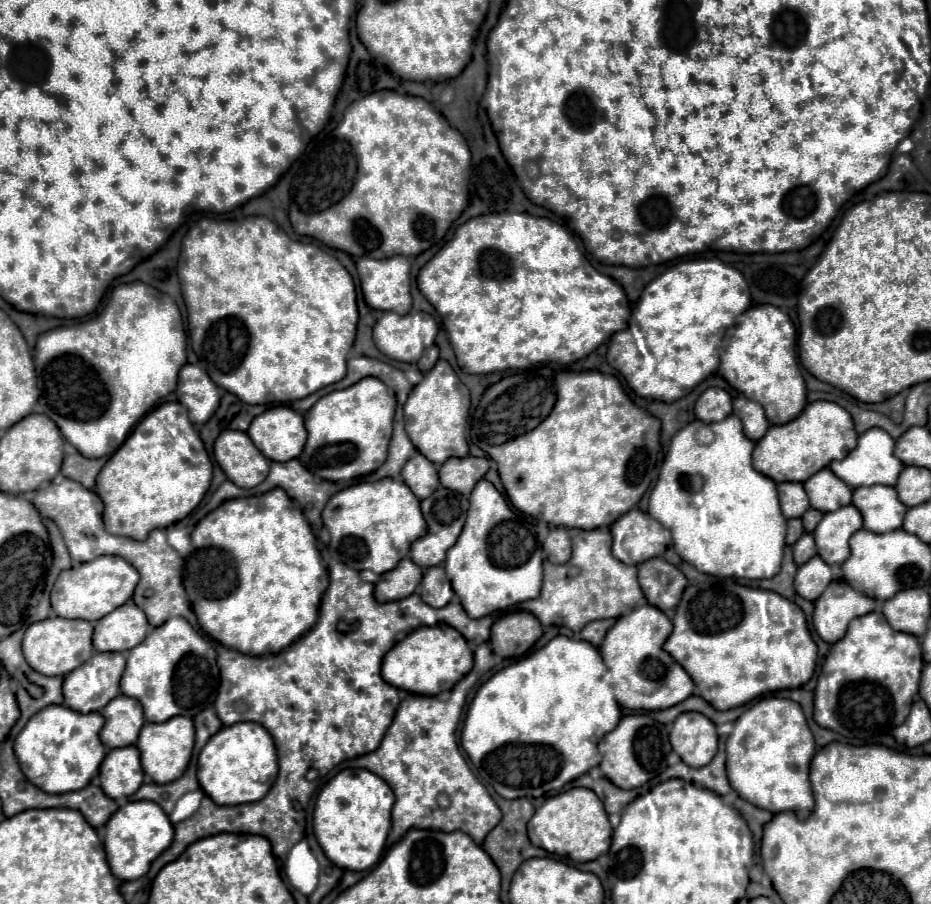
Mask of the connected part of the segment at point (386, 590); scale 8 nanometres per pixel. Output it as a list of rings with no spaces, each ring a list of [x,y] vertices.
[[[404,559],[400,565],[396,565],[396,569],[380,577],[376,583],[376,597],[380,597],[380,601],[396,601],[400,597],[408,597],[414,593],[420,579],[422,569],[412,559]]]

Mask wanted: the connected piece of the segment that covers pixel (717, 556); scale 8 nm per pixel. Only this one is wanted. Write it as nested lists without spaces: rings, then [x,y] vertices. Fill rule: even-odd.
[[[728,415],[724,421],[710,423],[708,429],[701,429],[702,425],[704,422],[695,420],[672,437],[658,481],[650,493],[648,513],[652,519],[670,529],[676,553],[698,571],[714,577],[770,579],[780,571],[786,535],[786,517],[780,511],[776,483],[752,467],[754,441],[744,437],[742,423],[736,415]],[[690,475],[702,475],[704,489],[698,493],[690,491],[686,483]]]

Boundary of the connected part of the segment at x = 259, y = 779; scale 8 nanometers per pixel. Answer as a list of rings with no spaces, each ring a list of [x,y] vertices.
[[[260,723],[222,727],[198,755],[198,781],[202,791],[218,805],[242,805],[262,799],[278,777],[274,739]]]

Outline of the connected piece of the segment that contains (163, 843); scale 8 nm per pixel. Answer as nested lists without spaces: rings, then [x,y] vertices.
[[[128,801],[110,817],[110,821],[97,829],[97,833],[106,849],[114,877],[122,881],[132,881],[146,875],[152,861],[170,847],[174,839],[174,825],[158,803]]]

